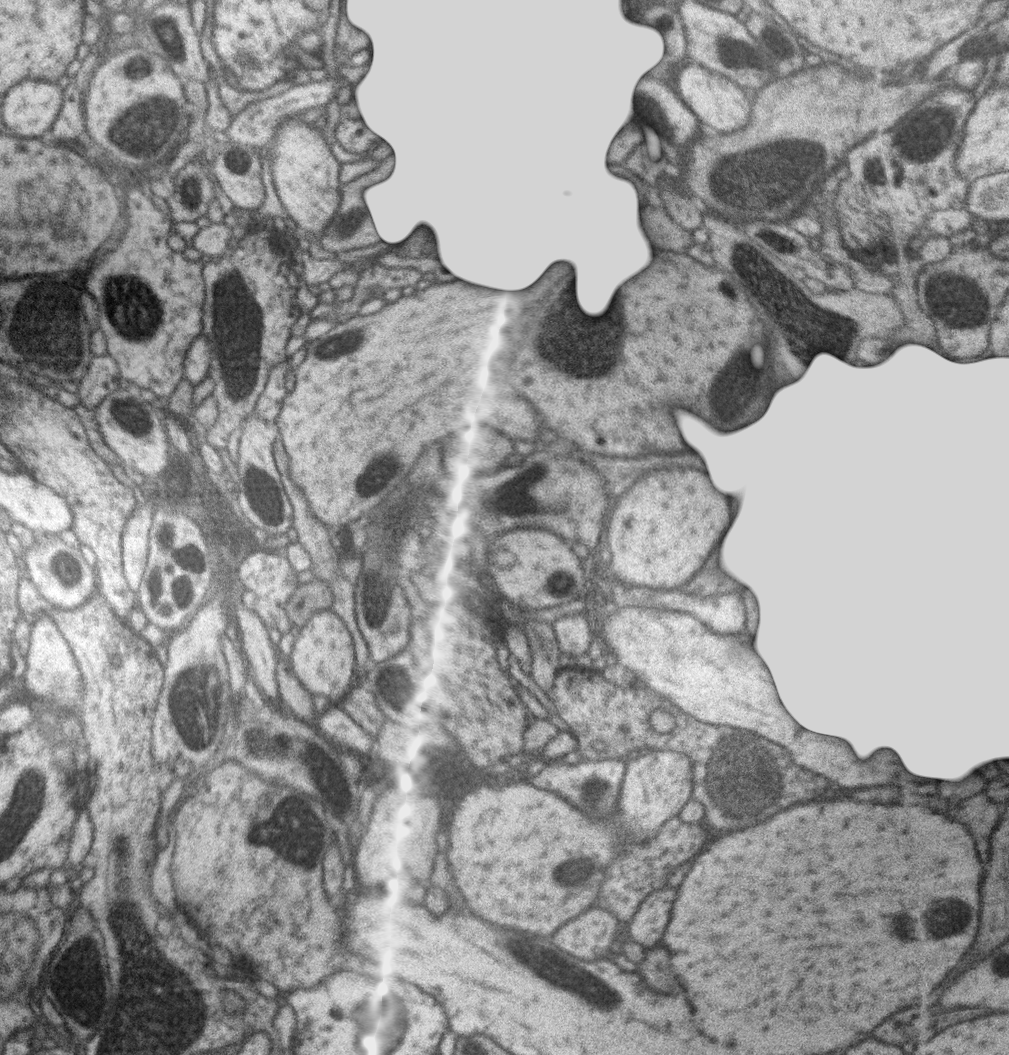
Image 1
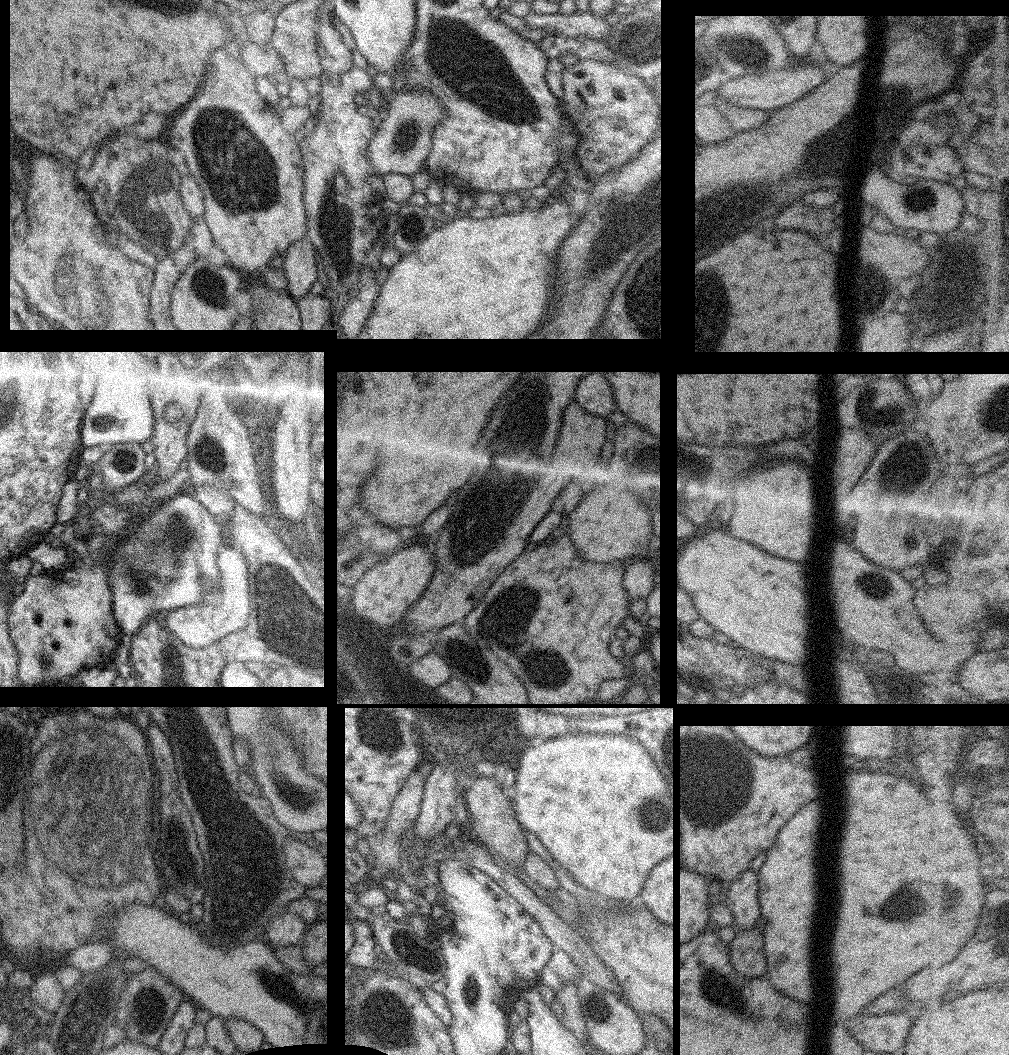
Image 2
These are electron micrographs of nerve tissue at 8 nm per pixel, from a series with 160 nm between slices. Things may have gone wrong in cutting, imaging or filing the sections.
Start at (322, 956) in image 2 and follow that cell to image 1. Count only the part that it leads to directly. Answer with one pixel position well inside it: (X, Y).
(256, 1052)

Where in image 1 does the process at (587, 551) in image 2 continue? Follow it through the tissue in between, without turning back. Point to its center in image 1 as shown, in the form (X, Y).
(547, 572)

